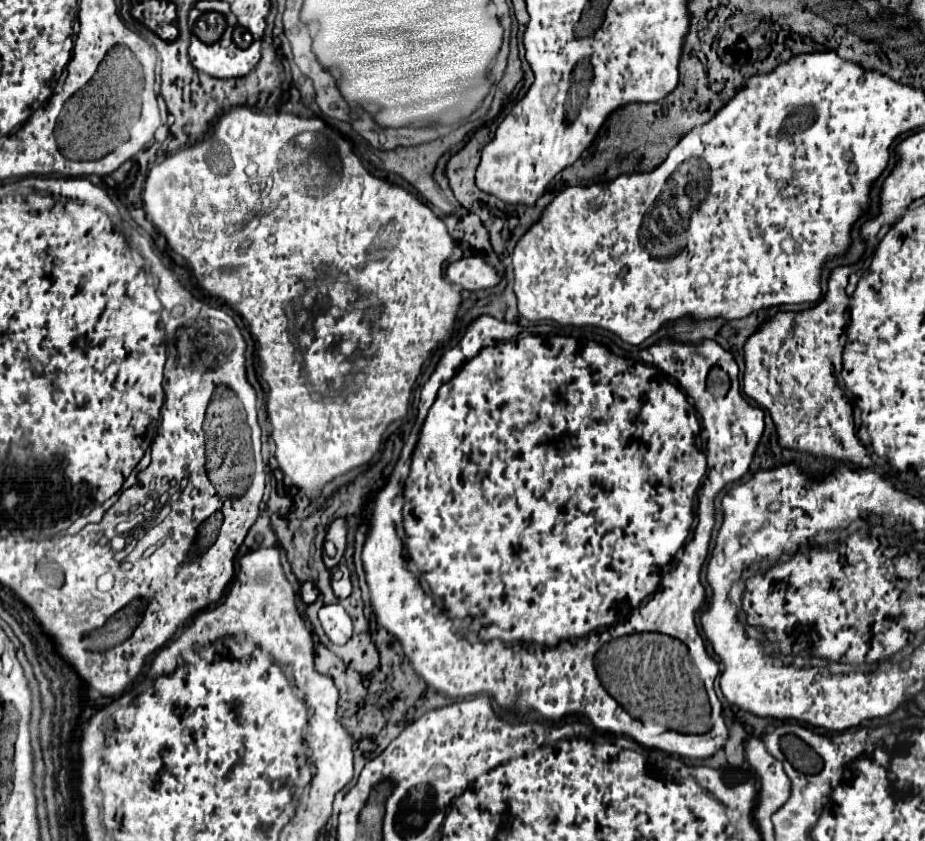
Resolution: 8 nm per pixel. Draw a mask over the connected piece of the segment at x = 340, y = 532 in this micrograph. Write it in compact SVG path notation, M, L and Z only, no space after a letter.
M335 519L335 521L329 525L325 539L335 545L337 555L341 557L343 551L345 551L345 541L347 541L347 525L345 525L345 519Z

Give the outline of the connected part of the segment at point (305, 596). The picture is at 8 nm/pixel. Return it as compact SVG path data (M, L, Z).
M303 583L301 585L301 599L303 599L305 605L311 605L317 599L317 595L319 595L319 591L313 583Z

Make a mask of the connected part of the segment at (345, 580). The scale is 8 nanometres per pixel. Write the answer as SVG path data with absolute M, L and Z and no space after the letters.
M339 563L331 569L331 587L339 599L345 599L351 595L351 581L349 581L349 569Z

